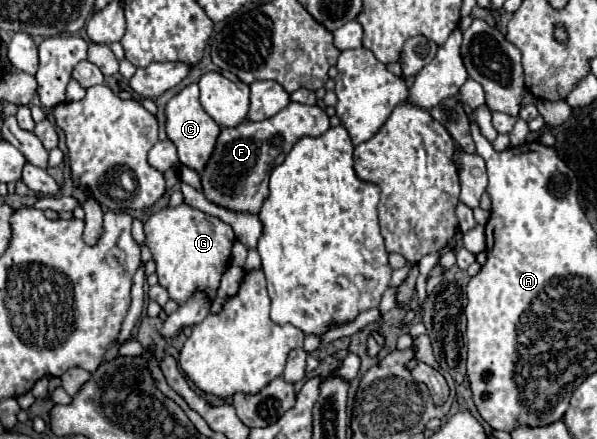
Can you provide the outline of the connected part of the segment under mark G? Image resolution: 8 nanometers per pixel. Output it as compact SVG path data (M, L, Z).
M181 204L177 208L163 208L143 224L147 246L157 264L159 284L169 292L169 298L179 306L185 304L195 292L205 292L209 300L215 298L221 276L225 274L235 242L233 228L215 216L197 208Z

